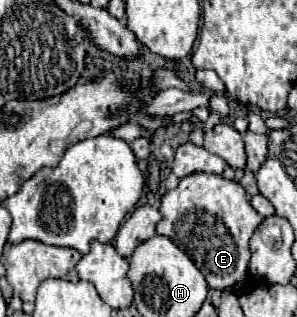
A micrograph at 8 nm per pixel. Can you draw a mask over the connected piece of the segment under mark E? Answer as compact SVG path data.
M204 172L184 176L180 184L168 190L160 200L160 214L162 220L156 232L168 236L194 260L212 290L232 288L246 278L250 262L248 242L262 218L252 208L250 196L240 182Z

